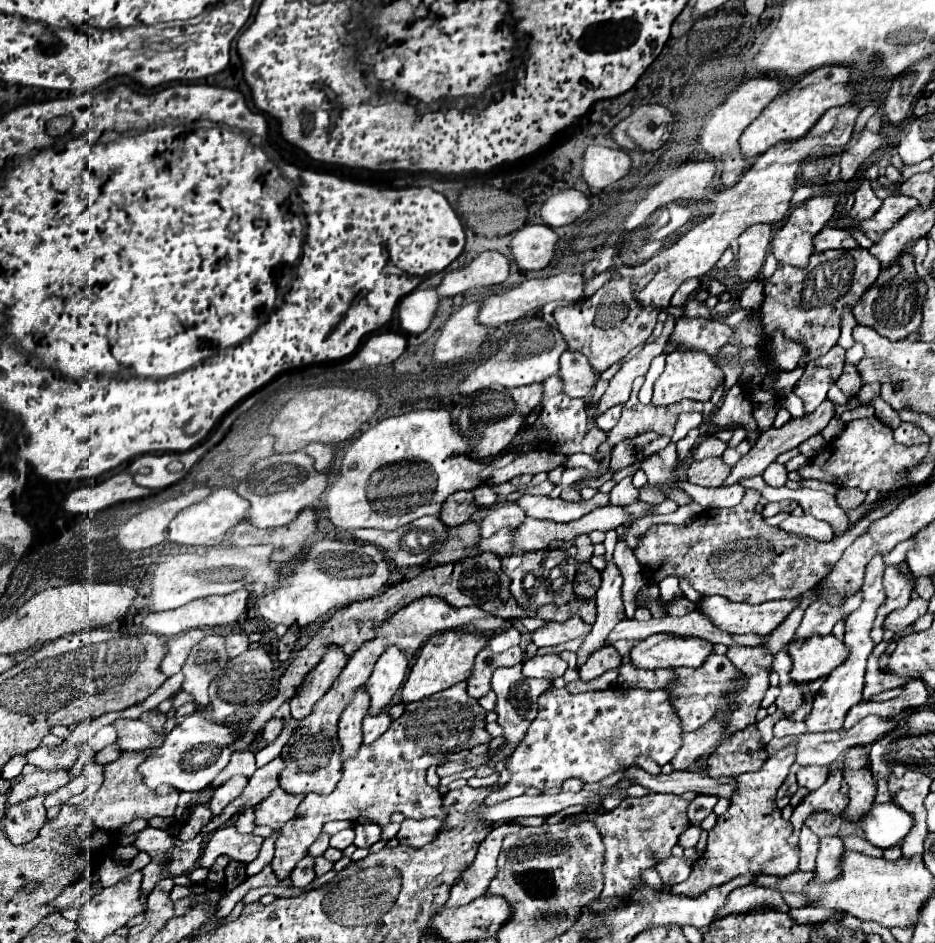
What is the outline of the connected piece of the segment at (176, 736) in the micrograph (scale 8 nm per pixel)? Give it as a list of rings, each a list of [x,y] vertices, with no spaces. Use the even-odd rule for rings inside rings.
[[[201,712],[187,716],[179,726],[175,726],[165,742],[139,764],[137,772],[143,776],[147,788],[157,788],[161,784],[175,786],[181,792],[199,792],[211,784],[211,780],[227,766],[231,750],[229,744],[235,740],[235,732],[227,726],[207,720]]]

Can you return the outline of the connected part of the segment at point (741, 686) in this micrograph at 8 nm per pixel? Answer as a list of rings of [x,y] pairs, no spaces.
[[[771,634],[763,636],[763,644],[759,644],[759,648],[739,648],[737,644],[735,646],[729,646],[727,650],[727,658],[731,660],[731,664],[735,666],[737,672],[741,672],[741,678],[735,678],[731,680],[731,692],[725,694],[725,700],[727,704],[723,708],[719,708],[719,712],[715,714],[715,720],[725,720],[725,726],[723,726],[723,738],[729,738],[733,736],[735,732],[755,724],[755,714],[761,706],[761,700],[769,688],[769,676],[771,676],[771,664],[773,664],[773,658],[775,654],[771,654],[767,650],[767,640],[771,638]]]

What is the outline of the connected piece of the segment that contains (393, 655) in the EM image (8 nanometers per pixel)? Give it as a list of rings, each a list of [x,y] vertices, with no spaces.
[[[391,646],[383,652],[367,680],[367,692],[371,696],[369,714],[379,714],[393,700],[407,674],[407,660],[399,648]]]

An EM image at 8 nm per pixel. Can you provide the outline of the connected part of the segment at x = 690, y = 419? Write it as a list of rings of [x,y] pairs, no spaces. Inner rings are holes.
[[[693,412],[693,414],[681,414],[675,422],[675,430],[673,430],[673,436],[671,436],[671,442],[679,442],[681,438],[685,438],[693,428],[699,428],[703,422],[703,416]]]

